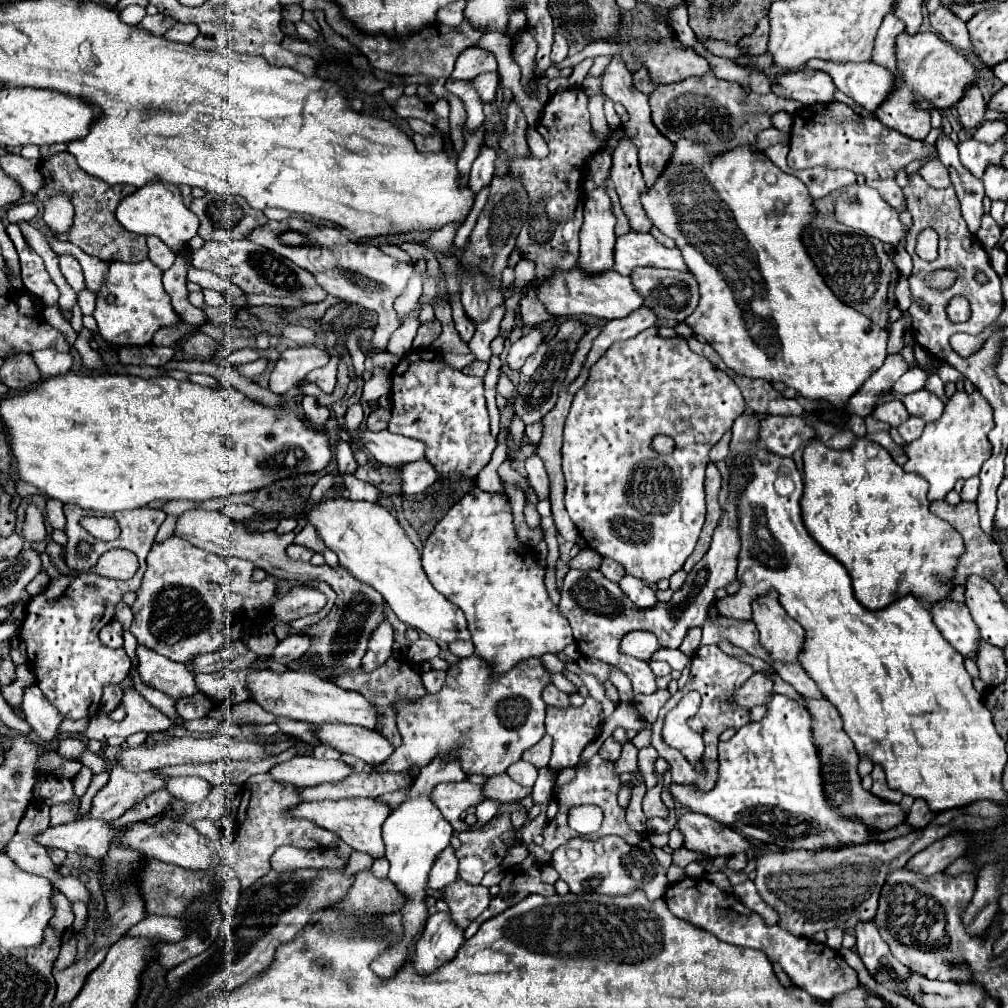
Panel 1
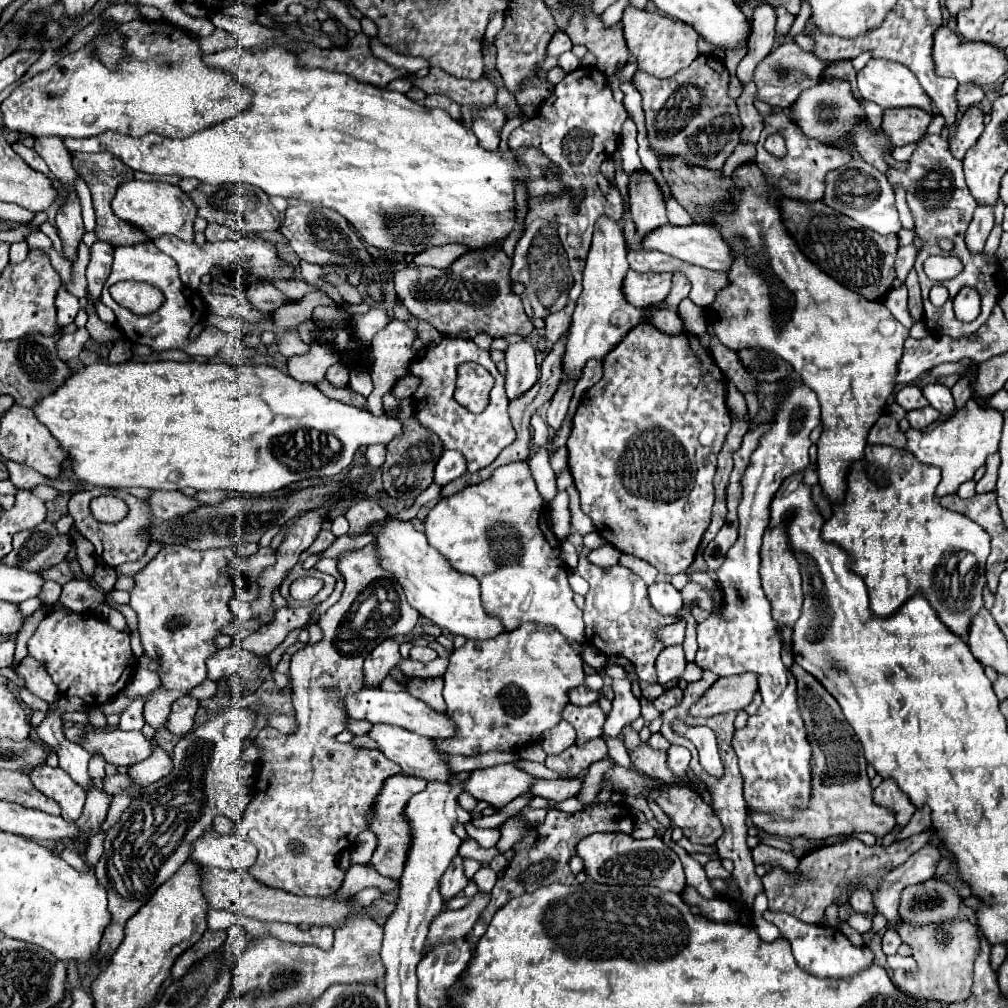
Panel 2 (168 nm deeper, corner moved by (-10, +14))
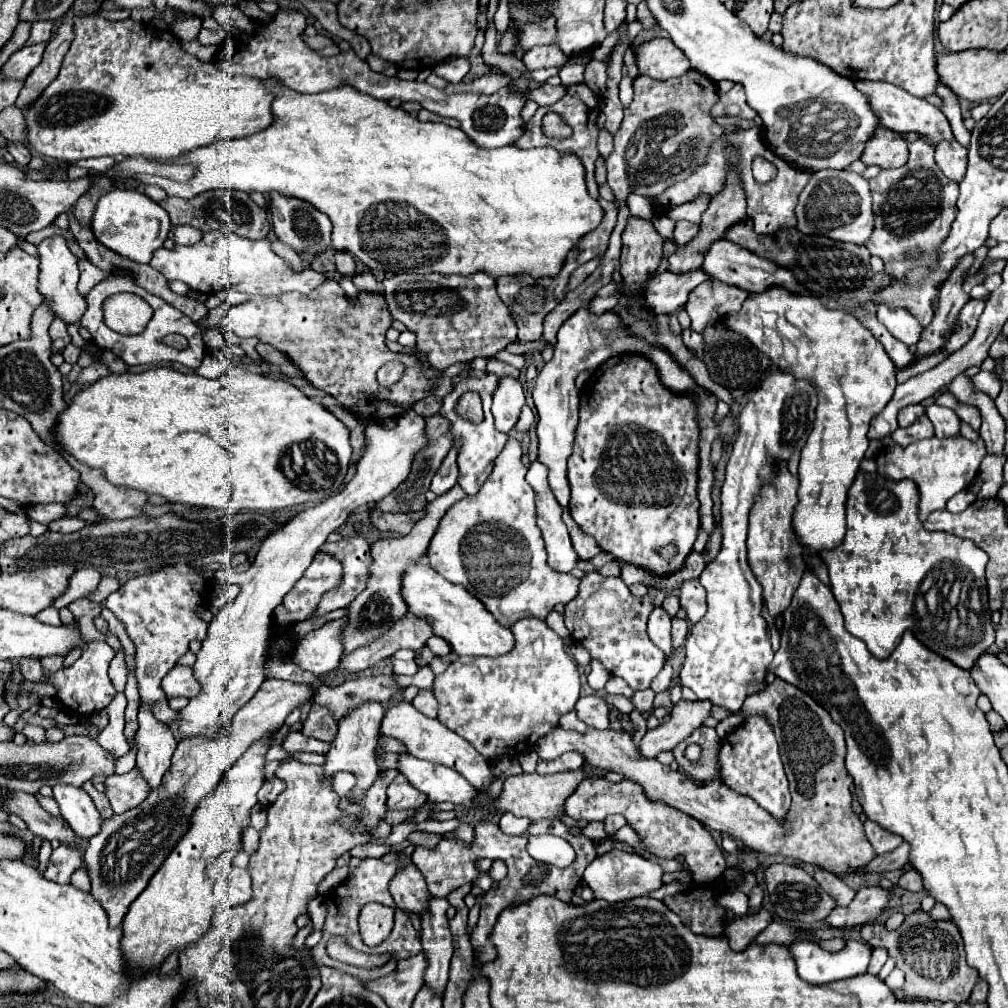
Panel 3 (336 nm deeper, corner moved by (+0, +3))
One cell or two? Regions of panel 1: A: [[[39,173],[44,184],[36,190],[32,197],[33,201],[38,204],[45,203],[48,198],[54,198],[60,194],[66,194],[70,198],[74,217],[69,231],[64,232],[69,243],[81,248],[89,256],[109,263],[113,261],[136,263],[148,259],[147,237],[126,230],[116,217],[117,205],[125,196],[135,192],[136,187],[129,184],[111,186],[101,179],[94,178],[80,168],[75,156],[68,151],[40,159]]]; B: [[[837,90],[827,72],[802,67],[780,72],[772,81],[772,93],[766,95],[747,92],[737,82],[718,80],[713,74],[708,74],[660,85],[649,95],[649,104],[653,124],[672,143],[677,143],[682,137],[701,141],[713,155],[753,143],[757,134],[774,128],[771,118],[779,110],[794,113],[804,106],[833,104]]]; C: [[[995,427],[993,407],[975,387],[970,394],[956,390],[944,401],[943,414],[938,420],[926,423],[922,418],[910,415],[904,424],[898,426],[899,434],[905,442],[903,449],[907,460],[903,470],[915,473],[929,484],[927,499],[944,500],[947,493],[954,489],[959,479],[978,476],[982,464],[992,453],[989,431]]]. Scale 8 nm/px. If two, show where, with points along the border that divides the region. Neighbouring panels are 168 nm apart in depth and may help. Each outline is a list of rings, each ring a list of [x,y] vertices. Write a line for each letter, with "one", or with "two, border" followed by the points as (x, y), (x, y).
A: one
B: two, border (772, 93), (801, 102), (804, 105)
C: two, border (926, 423), (915, 439), (905, 443)

